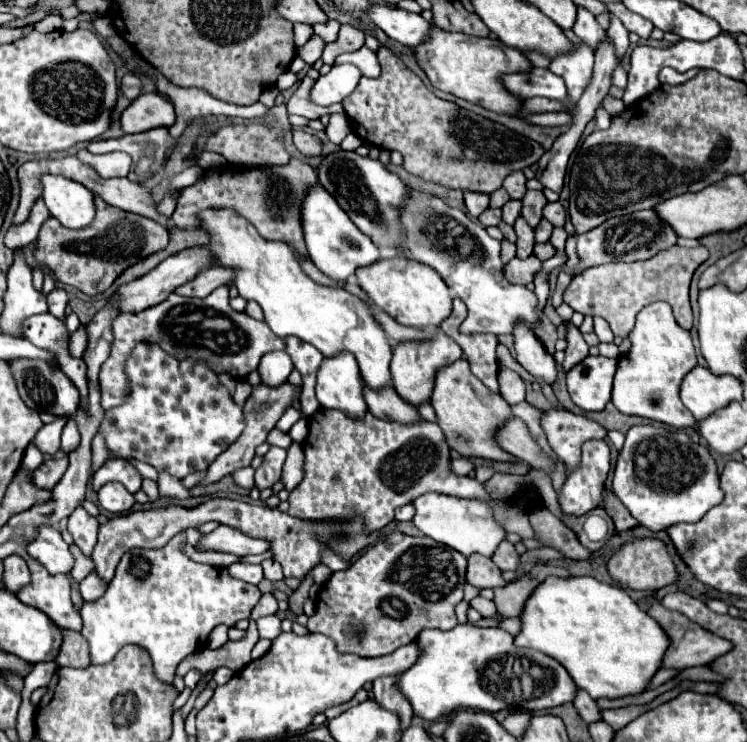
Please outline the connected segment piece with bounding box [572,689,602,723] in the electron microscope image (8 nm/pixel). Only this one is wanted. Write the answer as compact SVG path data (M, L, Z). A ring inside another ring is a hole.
M576 689L576 695L574 695L574 707L578 709L580 717L586 721L586 723L592 723L592 721L598 721L602 719L600 717L600 709L596 707L596 701L584 693L584 689Z

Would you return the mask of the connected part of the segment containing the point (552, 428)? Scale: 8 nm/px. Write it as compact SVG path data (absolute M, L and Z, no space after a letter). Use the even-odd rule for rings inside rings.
M560 409L542 411L540 425L548 437L548 445L556 455L560 455L558 459L564 461L566 475L570 475L570 471L580 463L584 441L606 437L606 429L596 421Z

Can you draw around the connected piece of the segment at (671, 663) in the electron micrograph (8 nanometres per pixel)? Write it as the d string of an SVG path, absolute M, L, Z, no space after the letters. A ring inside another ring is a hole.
M658 601L652 603L652 607L648 609L648 615L660 623L660 627L664 629L664 633L670 639L670 647L666 649L666 653L662 657L664 669L684 669L684 667L708 665L714 659L714 655L724 655L724 651L730 651L728 641L724 641L724 639L720 639L708 631L702 631L702 627L692 623L686 615L680 615L678 611L668 611L668 609L660 607Z

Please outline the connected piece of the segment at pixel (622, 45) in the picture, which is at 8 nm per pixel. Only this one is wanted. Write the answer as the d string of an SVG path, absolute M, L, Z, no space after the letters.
M608 13L608 15L610 15L610 27L608 27L606 33L608 33L608 37L614 41L618 57L622 57L624 51L628 49L628 45L630 45L630 41L628 41L628 31L626 31L626 27L620 23L620 19L616 19L616 15L612 15L612 13Z

